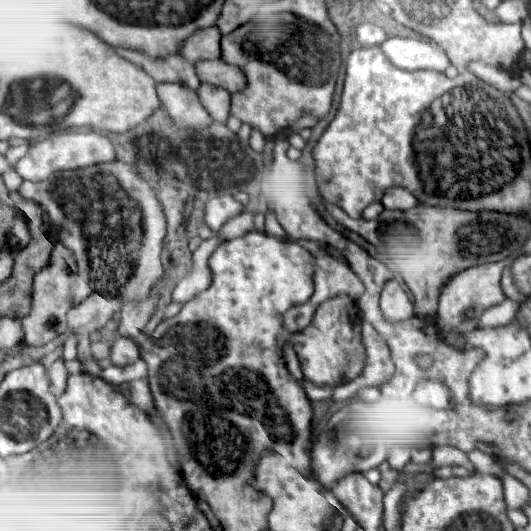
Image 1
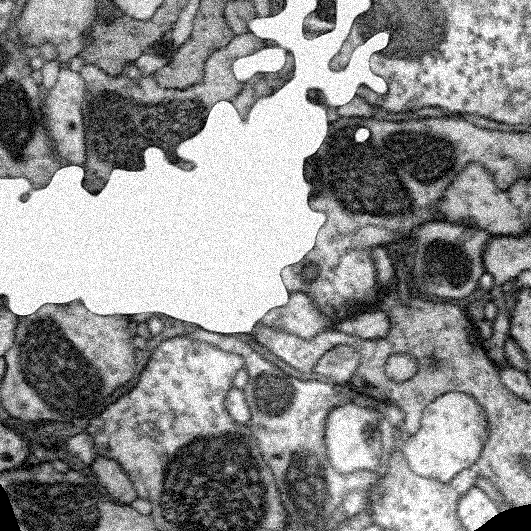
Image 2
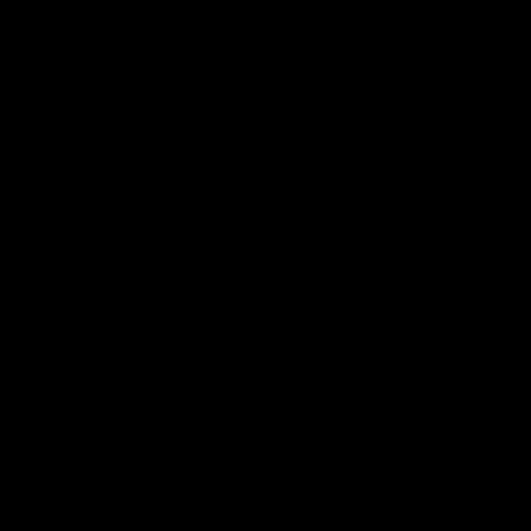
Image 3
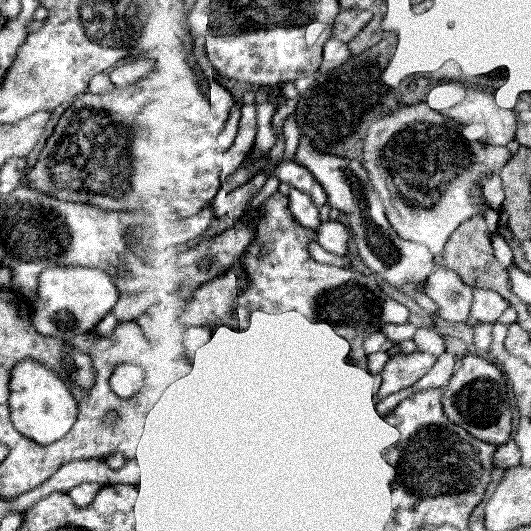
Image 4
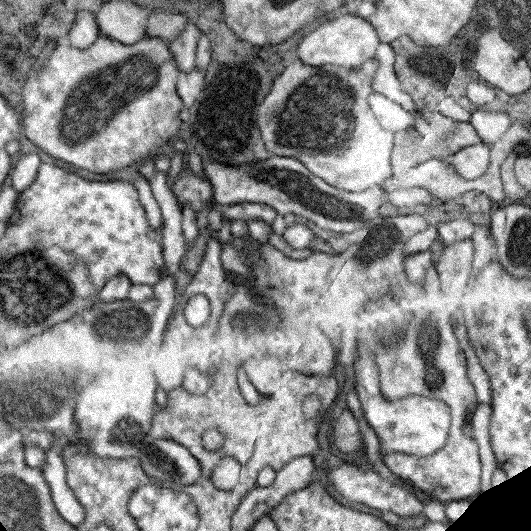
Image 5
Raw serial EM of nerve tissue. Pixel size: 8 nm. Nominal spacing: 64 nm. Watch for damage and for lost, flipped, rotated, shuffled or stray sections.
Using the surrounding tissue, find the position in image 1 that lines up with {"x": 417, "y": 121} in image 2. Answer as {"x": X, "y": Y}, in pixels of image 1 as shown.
{"x": 178, "y": 448}

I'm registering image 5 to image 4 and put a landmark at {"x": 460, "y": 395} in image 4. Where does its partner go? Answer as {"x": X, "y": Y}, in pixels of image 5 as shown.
{"x": 515, "y": 247}

